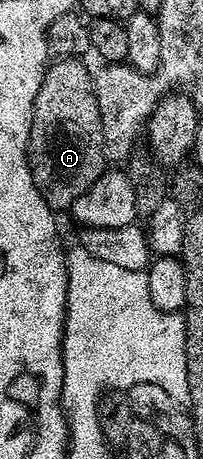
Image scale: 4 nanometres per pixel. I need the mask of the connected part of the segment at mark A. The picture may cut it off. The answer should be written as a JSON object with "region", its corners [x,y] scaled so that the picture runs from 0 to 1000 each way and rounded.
{"region":[[[404,126],[251,133],[227,146],[158,244],[128,346],[148,353],[187,416],[271,462],[340,460],[394,427],[429,423],[532,362],[512,340],[493,235],[463,198],[463,161],[414,137]]]}

